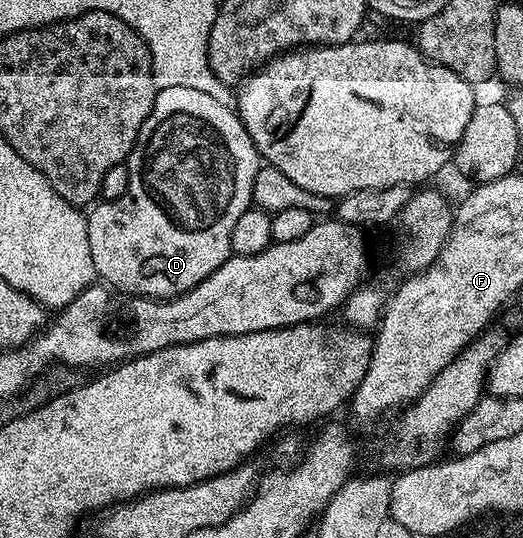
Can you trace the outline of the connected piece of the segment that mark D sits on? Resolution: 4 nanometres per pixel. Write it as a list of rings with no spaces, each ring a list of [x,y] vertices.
[[[163,87],[158,90],[155,105],[151,109],[147,121],[143,121],[143,125],[139,129],[139,137],[127,160],[129,180],[123,197],[98,202],[87,215],[87,237],[91,249],[91,261],[95,261],[97,279],[108,284],[114,292],[125,291],[121,293],[129,297],[172,299],[173,296],[181,295],[183,292],[191,290],[195,285],[199,285],[207,277],[211,277],[211,273],[215,273],[215,269],[219,269],[219,265],[223,265],[229,260],[233,250],[231,229],[235,229],[235,221],[239,221],[239,217],[243,217],[243,213],[248,211],[252,204],[255,173],[262,167],[263,160],[257,154],[241,116],[230,104],[229,107],[227,104],[225,99],[211,97],[211,93],[199,93],[199,89]]]

